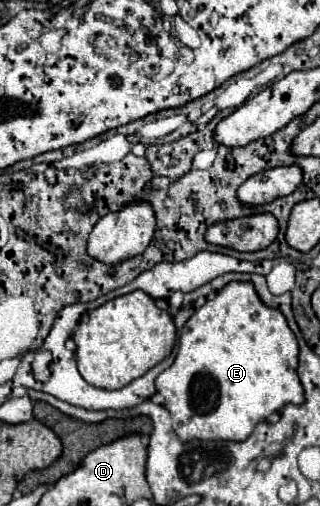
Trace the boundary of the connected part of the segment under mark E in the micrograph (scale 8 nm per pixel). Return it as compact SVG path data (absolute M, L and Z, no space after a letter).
M230 282L226 284L218 294L216 298L208 300L182 328L180 332L180 340L178 340L178 354L176 354L176 360L174 364L164 370L158 378L156 378L156 390L164 396L164 406L170 410L172 414L172 420L174 420L174 430L178 434L178 438L182 442L188 442L188 440L234 440L234 442L240 442L240 440L246 440L254 426L262 420L266 420L270 414L276 412L276 408L282 408L286 404L302 404L304 402L304 388L298 380L298 374L296 374L296 366L298 366L298 342L296 342L296 336L294 332L288 328L286 324L286 318L282 316L280 310L274 310L274 308L268 308L266 304L262 304L262 300L258 298L254 286L250 282Z

